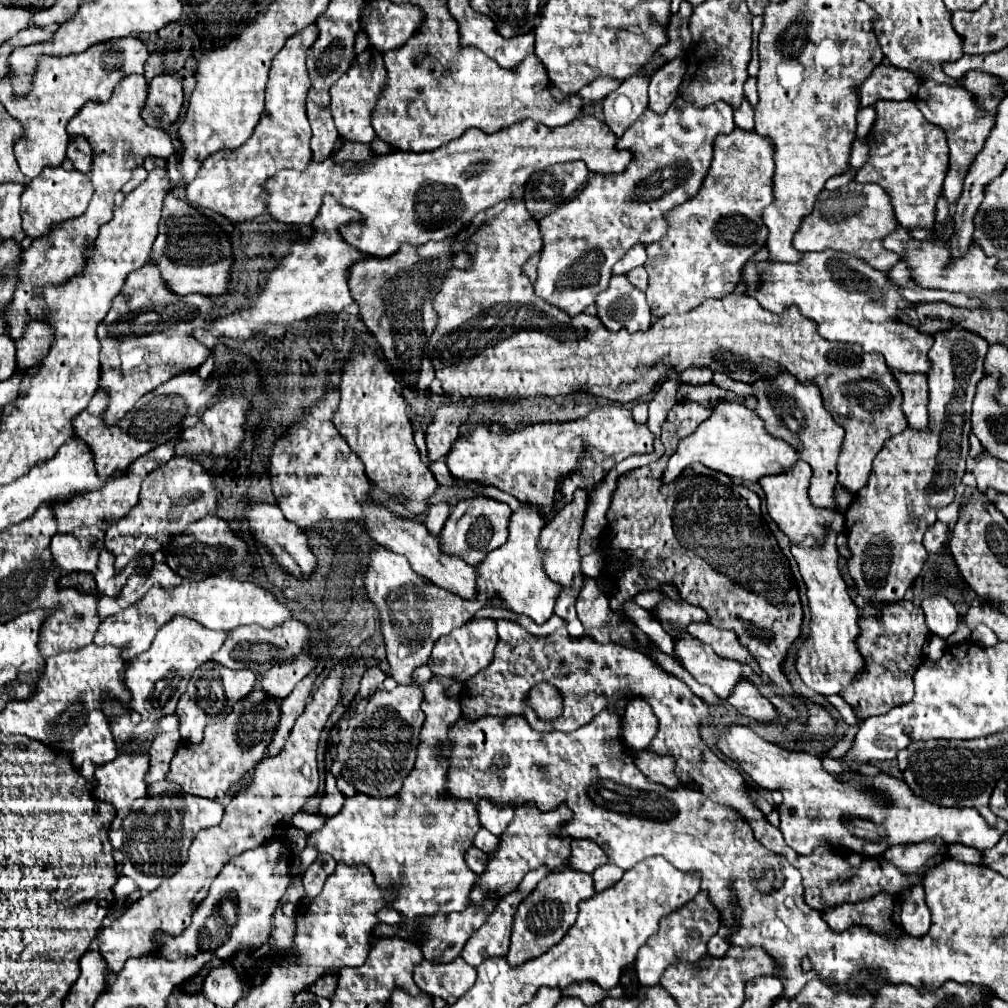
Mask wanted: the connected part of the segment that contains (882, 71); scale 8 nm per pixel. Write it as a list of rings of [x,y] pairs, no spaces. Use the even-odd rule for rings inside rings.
[[[879,65],[859,87],[861,107],[869,107],[879,99],[893,99],[893,101],[913,99],[917,95],[917,89],[919,79],[911,71],[893,65]]]

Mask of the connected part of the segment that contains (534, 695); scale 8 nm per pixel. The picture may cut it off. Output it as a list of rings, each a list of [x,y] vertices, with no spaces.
[[[539,683],[531,689],[529,695],[529,705],[537,711],[537,715],[541,719],[557,719],[563,711],[563,703],[561,697],[557,693],[557,689],[549,683]]]

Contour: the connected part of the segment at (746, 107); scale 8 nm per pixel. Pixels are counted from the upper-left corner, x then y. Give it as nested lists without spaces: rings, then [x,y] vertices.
[[[747,99],[735,109],[735,123],[741,129],[747,129],[747,131],[753,129],[753,107],[749,105]]]

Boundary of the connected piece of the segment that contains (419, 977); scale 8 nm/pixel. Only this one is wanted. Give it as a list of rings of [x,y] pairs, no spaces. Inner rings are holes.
[[[457,957],[451,963],[423,959],[413,971],[413,979],[423,993],[441,997],[449,1005],[473,987],[475,977],[477,971],[463,957]]]

